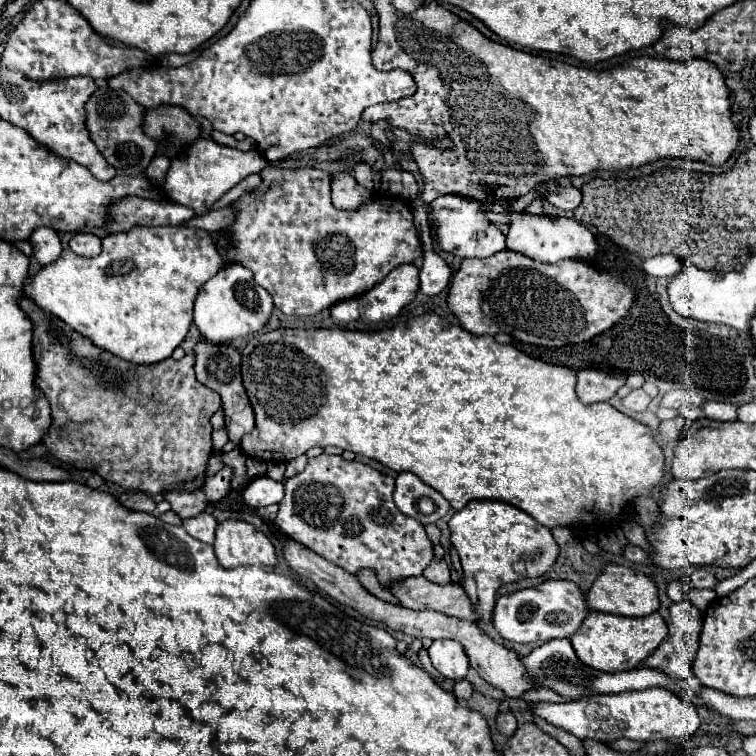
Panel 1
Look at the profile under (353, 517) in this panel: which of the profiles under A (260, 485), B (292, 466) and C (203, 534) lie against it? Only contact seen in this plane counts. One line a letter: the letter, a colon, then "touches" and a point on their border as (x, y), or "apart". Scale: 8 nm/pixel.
A: touches (284, 492)
B: touches (298, 472)
C: apart

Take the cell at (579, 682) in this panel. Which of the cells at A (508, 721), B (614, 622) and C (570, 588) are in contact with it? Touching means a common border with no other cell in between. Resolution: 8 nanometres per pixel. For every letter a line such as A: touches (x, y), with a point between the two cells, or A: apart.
A: apart
B: touches (595, 668)
C: touches (553, 638)

